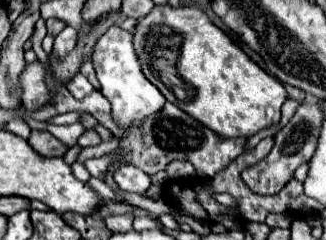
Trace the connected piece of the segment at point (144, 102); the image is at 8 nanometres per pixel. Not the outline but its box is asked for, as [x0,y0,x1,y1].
[93,25,165,125]

